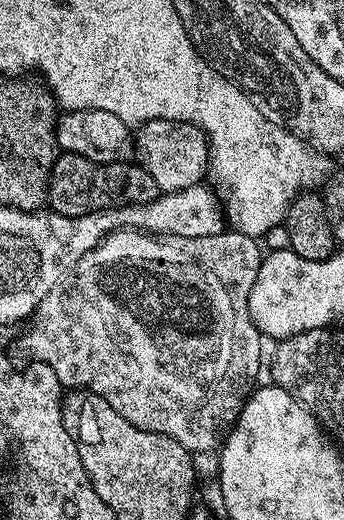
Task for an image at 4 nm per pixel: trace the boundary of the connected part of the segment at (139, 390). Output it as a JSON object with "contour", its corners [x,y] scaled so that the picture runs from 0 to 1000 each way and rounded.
{"contour":[[[337,440],[331,448],[314,448],[308,456],[291,462],[282,475],[270,475],[270,483],[259,483],[247,490],[235,490],[235,498],[224,498],[224,506],[206,515],[206,523],[189,527],[180,540],[166,544],[166,552],[154,552],[154,560],[142,560],[142,567],[131,567],[131,575],[119,575],[119,583],[105,590],[99,602],[84,612],[78,635],[67,640],[67,650],[58,652],[55,663],[81,679],[81,688],[131,698],[142,706],[154,706],[154,713],[166,721],[174,740],[206,752],[262,752],[285,760],[294,767],[305,767],[305,775],[317,775],[317,783],[328,783],[328,790],[340,790],[340,798],[352,798],[352,806],[363,806],[375,813],[387,813],[387,821],[419,825],[422,829],[445,829],[465,833],[483,840],[515,844],[515,852],[526,852],[558,873],[602,871],[610,863],[634,865],[657,848],[663,833],[683,819],[686,806],[701,798],[706,777],[730,762],[744,746],[753,729],[753,692],[759,690],[759,646],[753,631],[730,619],[724,606],[724,590],[718,577],[724,575],[724,560],[735,552],[735,537],[747,537],[747,521],[762,506],[770,487],[767,481],[753,481],[756,465],[744,458],[712,452],[692,444],[651,444],[631,452],[596,452],[593,456],[468,456],[445,448],[419,448],[398,440]]]}

